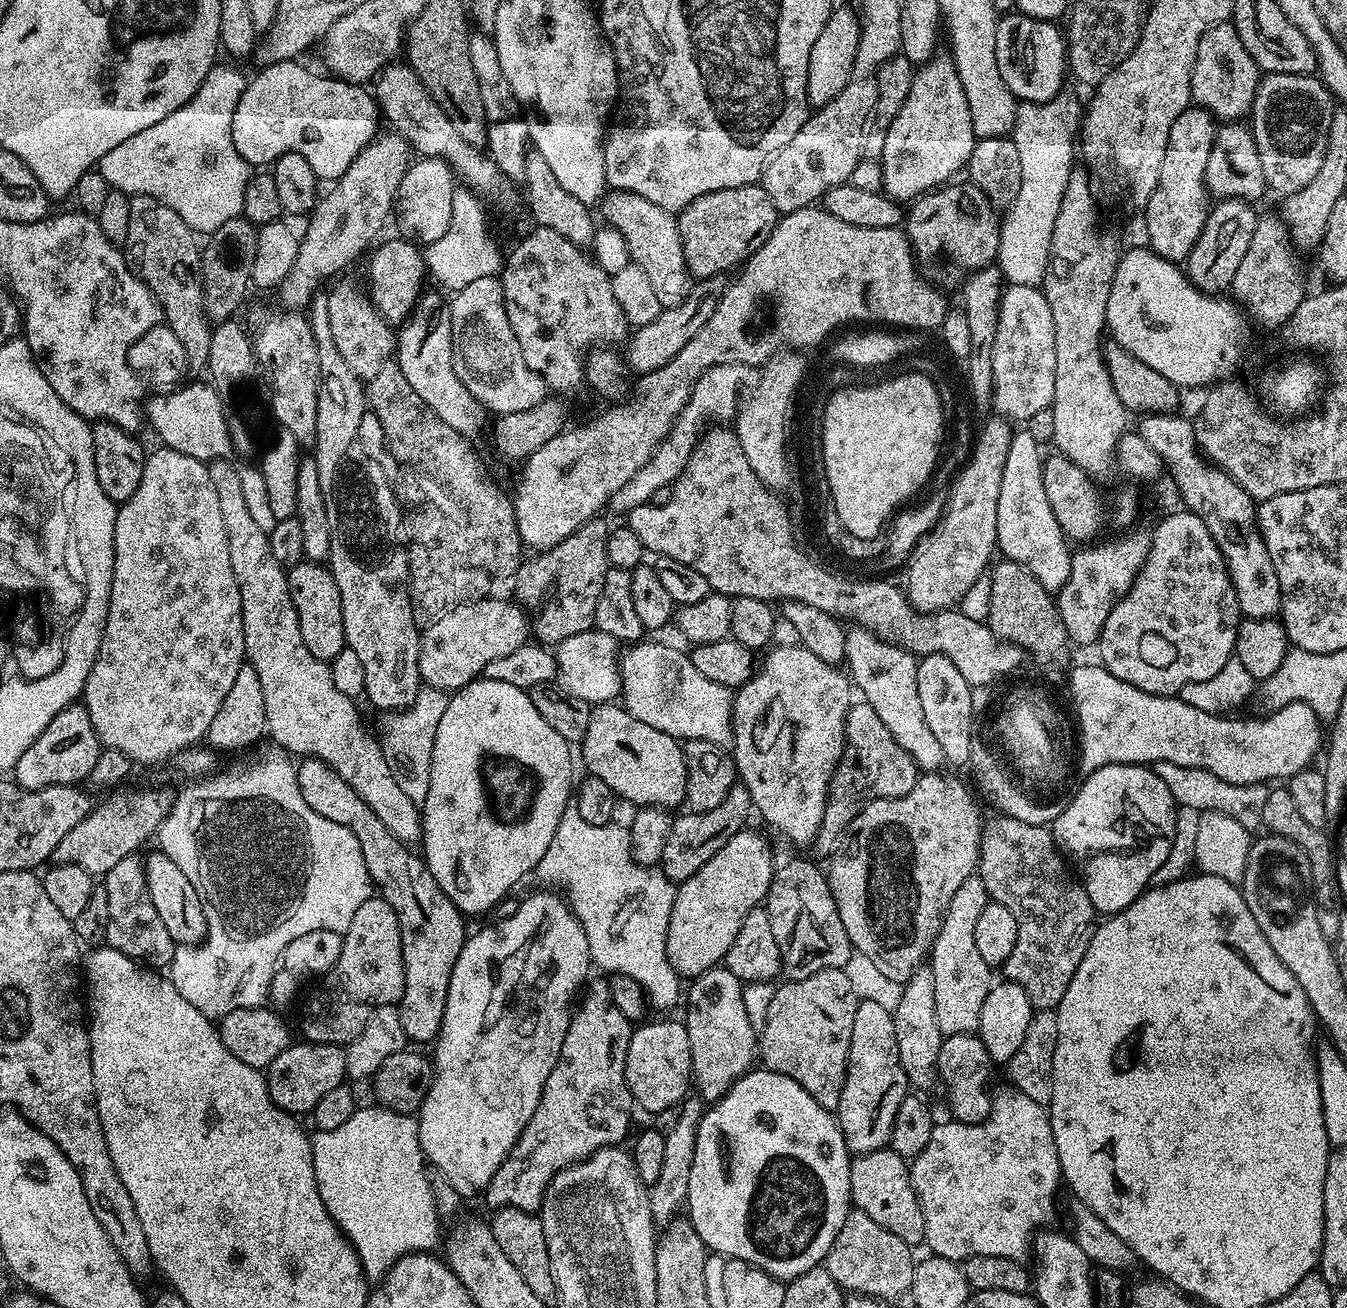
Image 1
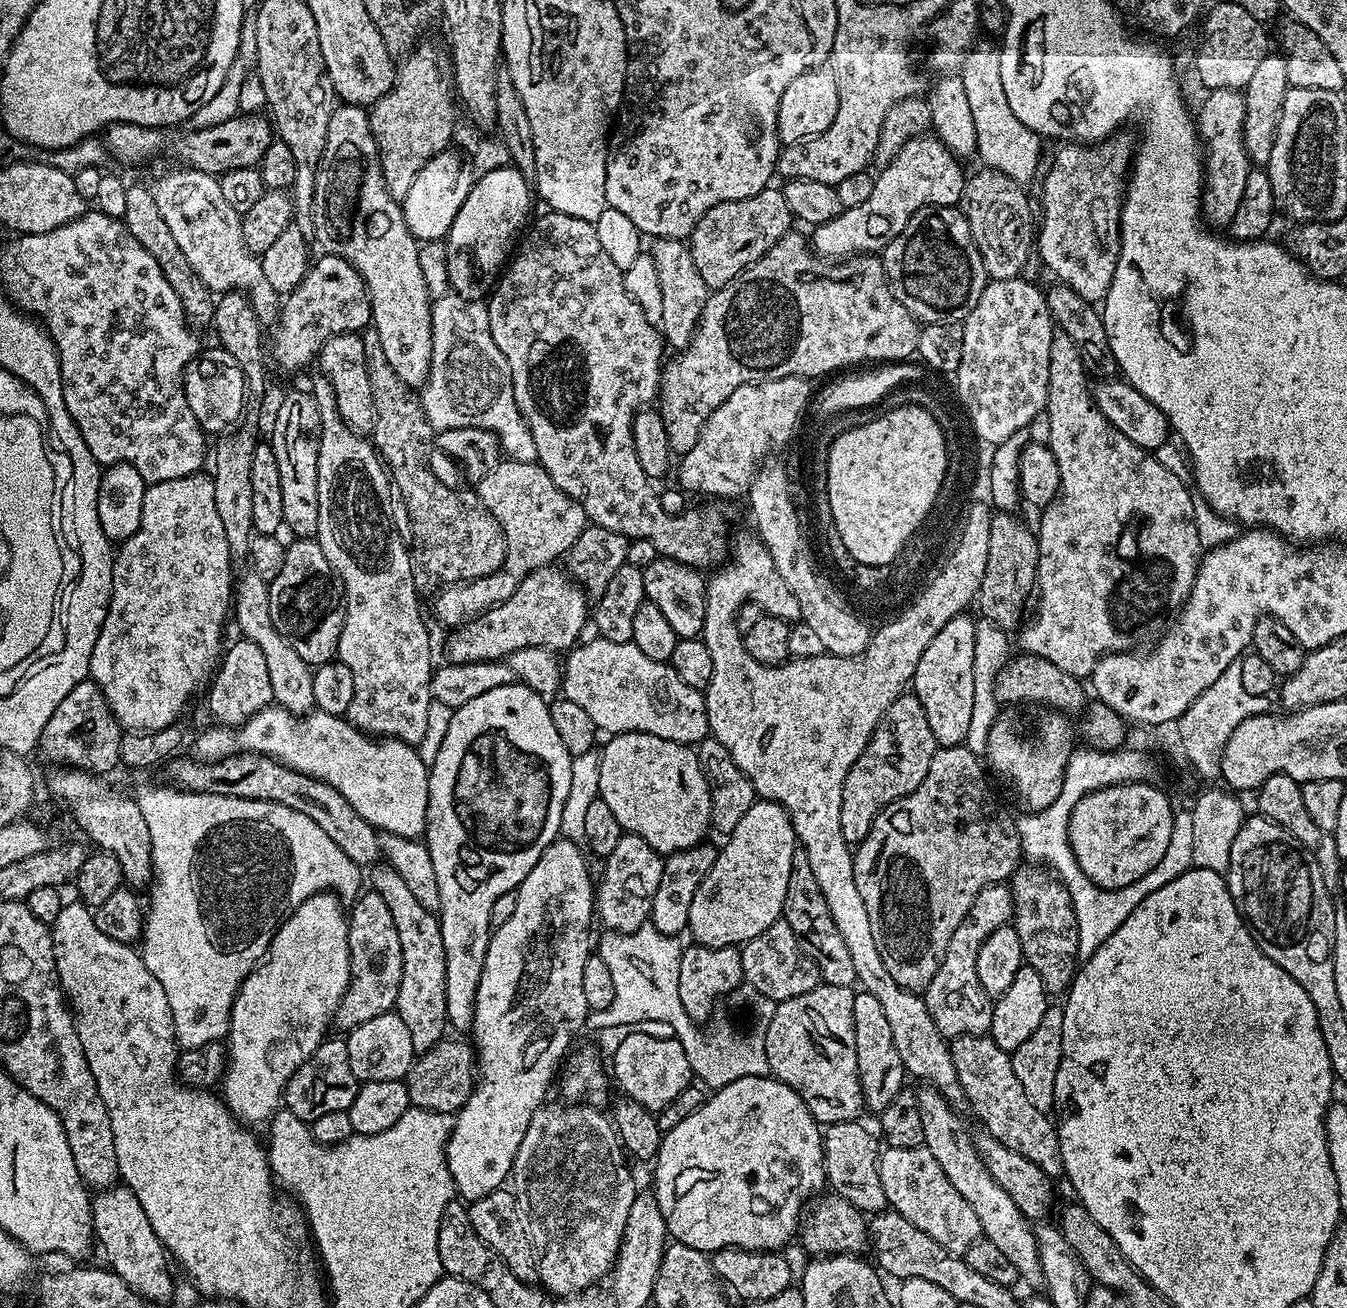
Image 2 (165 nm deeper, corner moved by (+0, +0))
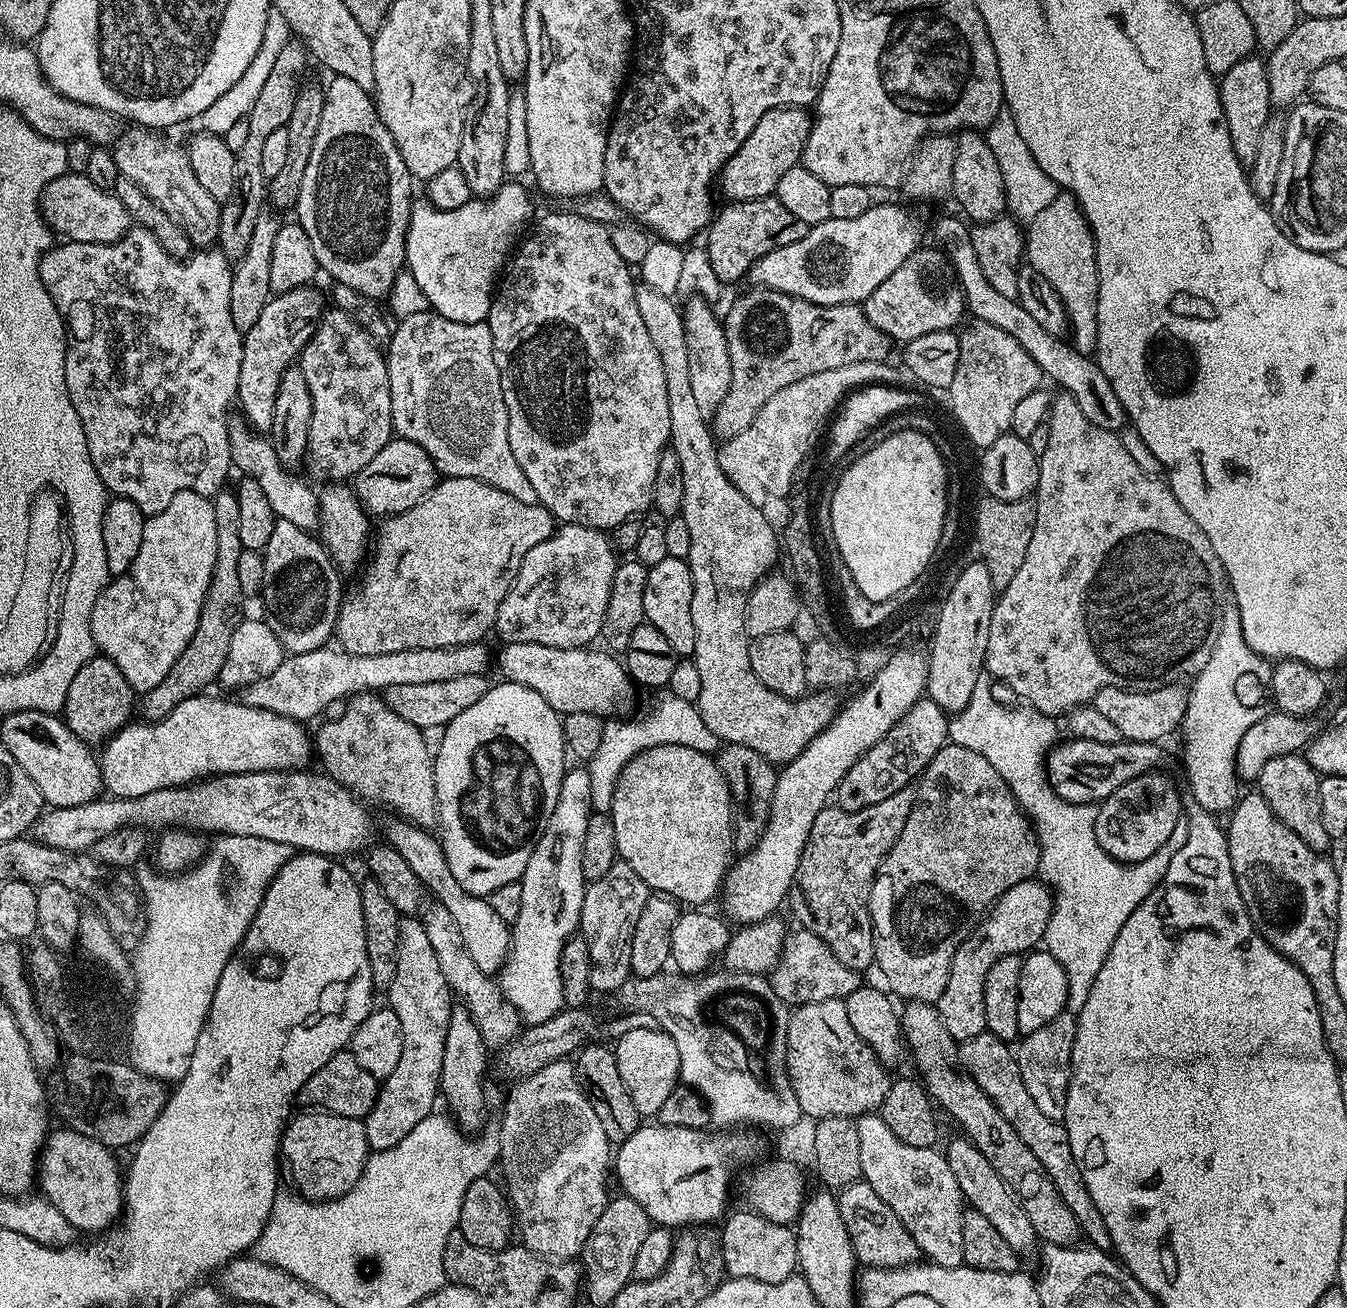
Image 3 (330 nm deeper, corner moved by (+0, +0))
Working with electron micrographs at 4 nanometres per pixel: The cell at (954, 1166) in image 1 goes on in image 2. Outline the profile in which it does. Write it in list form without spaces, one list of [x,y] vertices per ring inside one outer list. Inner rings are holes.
[[[924,1145],[883,1149],[879,1160],[879,1178],[889,1207],[930,1235],[940,1246],[950,1250],[953,1256],[963,1255],[969,1245],[981,1237],[977,1214],[950,1184],[942,1166]]]

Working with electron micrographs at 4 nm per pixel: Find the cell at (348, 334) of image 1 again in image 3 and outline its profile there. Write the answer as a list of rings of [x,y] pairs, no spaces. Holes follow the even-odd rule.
[[[333,307],[325,311],[317,324],[310,342],[300,351],[298,366],[306,377],[308,389],[310,389],[310,430],[308,451],[306,455],[306,467],[308,472],[316,480],[323,482],[348,482],[360,473],[393,439],[394,429],[392,426],[392,407],[390,406],[390,374],[388,373],[388,361],[381,345],[375,344],[340,308]]]

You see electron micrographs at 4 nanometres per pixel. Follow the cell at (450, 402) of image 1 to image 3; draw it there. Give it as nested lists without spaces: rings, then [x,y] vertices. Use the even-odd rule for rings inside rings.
[[[332,76],[324,88],[322,122],[318,122],[318,138],[310,150],[310,162],[302,174],[302,186],[294,209],[295,219],[310,237],[314,258],[321,273],[329,272],[336,284],[350,286],[371,300],[387,297],[394,286],[395,276],[405,267],[404,247],[406,230],[414,203],[414,178],[398,154],[398,146],[376,113],[376,101],[371,93],[362,90],[350,78]]]

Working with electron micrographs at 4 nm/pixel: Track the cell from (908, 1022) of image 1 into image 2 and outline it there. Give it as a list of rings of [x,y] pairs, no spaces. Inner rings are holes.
[[[931,1086],[919,1089],[918,1095],[920,1098],[918,1107],[922,1110],[923,1145],[930,1150],[938,1165],[942,1166],[942,1171],[950,1184],[977,1214],[983,1239],[994,1242],[994,1246],[1002,1250],[1002,1255],[1013,1264],[1014,1270],[1018,1270],[1023,1283],[1043,1285],[1044,1275],[1033,1225],[983,1165],[982,1158],[975,1148],[973,1135],[968,1134],[963,1122],[960,1121],[958,1114],[960,1112]]]

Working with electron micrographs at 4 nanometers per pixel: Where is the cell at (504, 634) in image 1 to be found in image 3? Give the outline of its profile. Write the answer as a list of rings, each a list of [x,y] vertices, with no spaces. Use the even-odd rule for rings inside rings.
[[[560,524],[546,542],[538,542],[538,546],[522,558],[522,566],[506,598],[502,598],[502,606],[498,606],[495,635],[500,635],[504,644],[534,642],[538,646],[559,648],[591,645],[602,630],[602,618],[606,618],[606,602],[610,602],[610,582],[614,582],[617,563],[618,552],[607,531],[577,524]]]

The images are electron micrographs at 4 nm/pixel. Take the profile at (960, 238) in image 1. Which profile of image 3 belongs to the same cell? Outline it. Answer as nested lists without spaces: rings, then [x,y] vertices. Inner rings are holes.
[[[917,248],[874,294],[870,294],[870,298],[864,300],[862,307],[866,318],[885,332],[889,341],[907,342],[934,330],[952,330],[960,319],[965,319],[964,291],[957,284],[943,251],[932,248]]]

